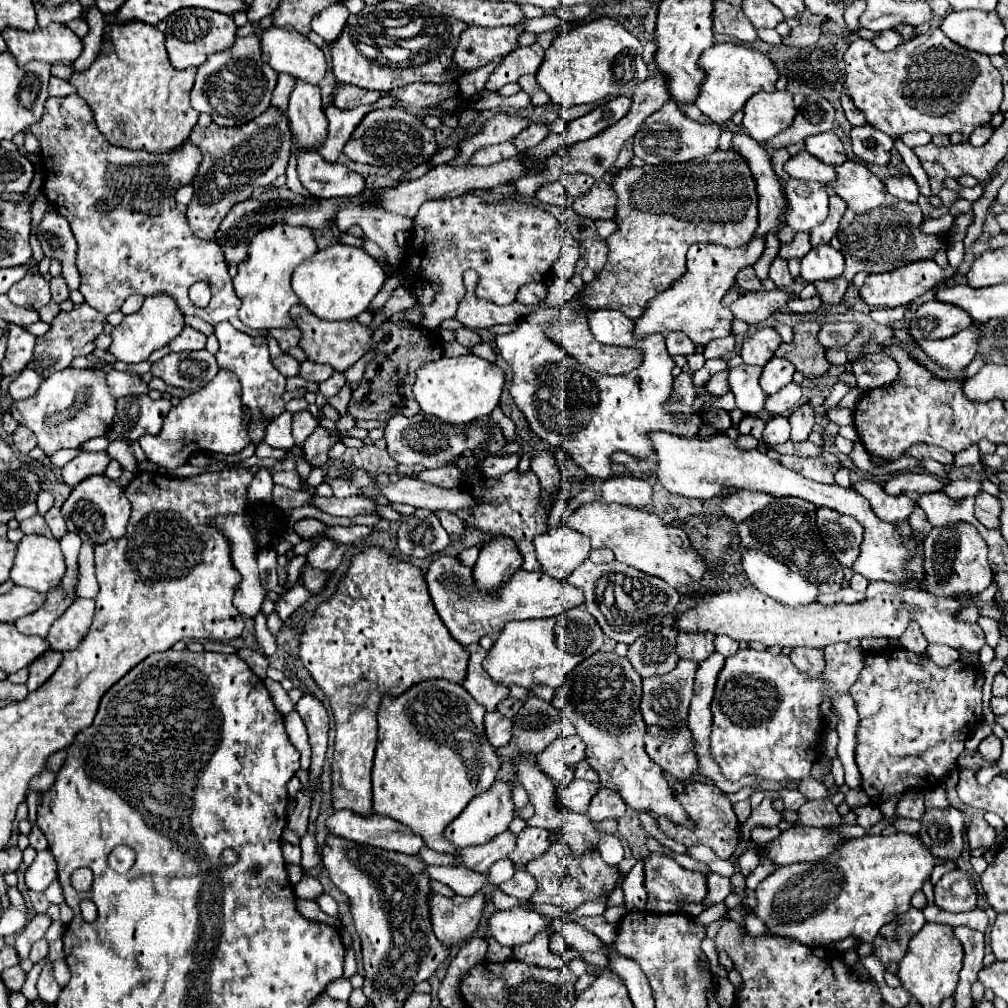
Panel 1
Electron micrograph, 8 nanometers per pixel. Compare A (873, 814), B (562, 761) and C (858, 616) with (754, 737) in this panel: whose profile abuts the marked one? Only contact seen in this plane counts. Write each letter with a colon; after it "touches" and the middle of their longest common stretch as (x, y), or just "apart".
A: apart
B: apart
C: touches (835, 642)

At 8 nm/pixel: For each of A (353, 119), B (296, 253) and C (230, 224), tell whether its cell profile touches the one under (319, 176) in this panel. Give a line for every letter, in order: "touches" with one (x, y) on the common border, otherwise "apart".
A: touches (325, 160)
B: apart
C: touches (326, 198)

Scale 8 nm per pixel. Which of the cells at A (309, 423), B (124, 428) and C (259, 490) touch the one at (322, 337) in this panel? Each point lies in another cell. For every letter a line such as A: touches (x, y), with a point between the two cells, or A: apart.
A: apart
B: apart
C: apart

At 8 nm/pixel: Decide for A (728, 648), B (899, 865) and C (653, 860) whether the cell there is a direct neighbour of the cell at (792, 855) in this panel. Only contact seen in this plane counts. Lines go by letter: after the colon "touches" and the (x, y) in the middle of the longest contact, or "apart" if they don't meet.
A: apart
B: touches (798, 862)
C: apart

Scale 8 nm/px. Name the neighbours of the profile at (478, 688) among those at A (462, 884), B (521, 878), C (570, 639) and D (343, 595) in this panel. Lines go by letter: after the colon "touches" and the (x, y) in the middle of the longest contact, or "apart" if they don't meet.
A: apart
B: apart
C: touches (489, 674)
D: touches (467, 665)

